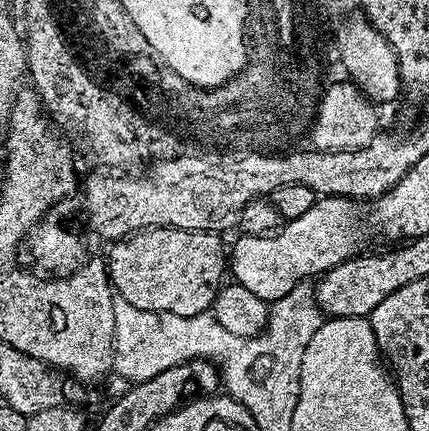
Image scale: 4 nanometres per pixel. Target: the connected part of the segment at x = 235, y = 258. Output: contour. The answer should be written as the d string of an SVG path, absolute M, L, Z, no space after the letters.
M344 196L319 197L301 218L287 221L271 236L239 235L230 250L230 272L233 279L265 302L283 299L298 283L349 260L358 251L362 220L354 212L355 205Z

